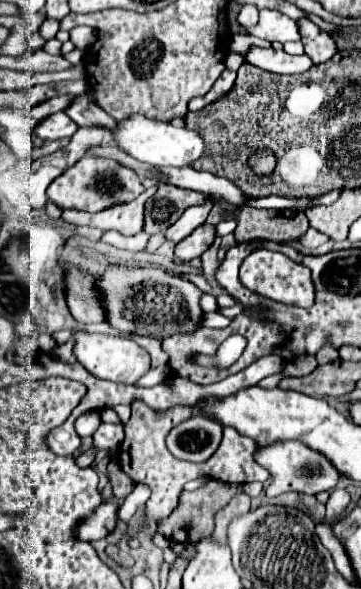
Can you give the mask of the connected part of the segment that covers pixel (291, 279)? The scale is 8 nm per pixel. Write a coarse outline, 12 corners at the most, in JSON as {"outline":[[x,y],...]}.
{"outline":[[254,250],[240,280],[276,302],[310,308],[310,270]]}

